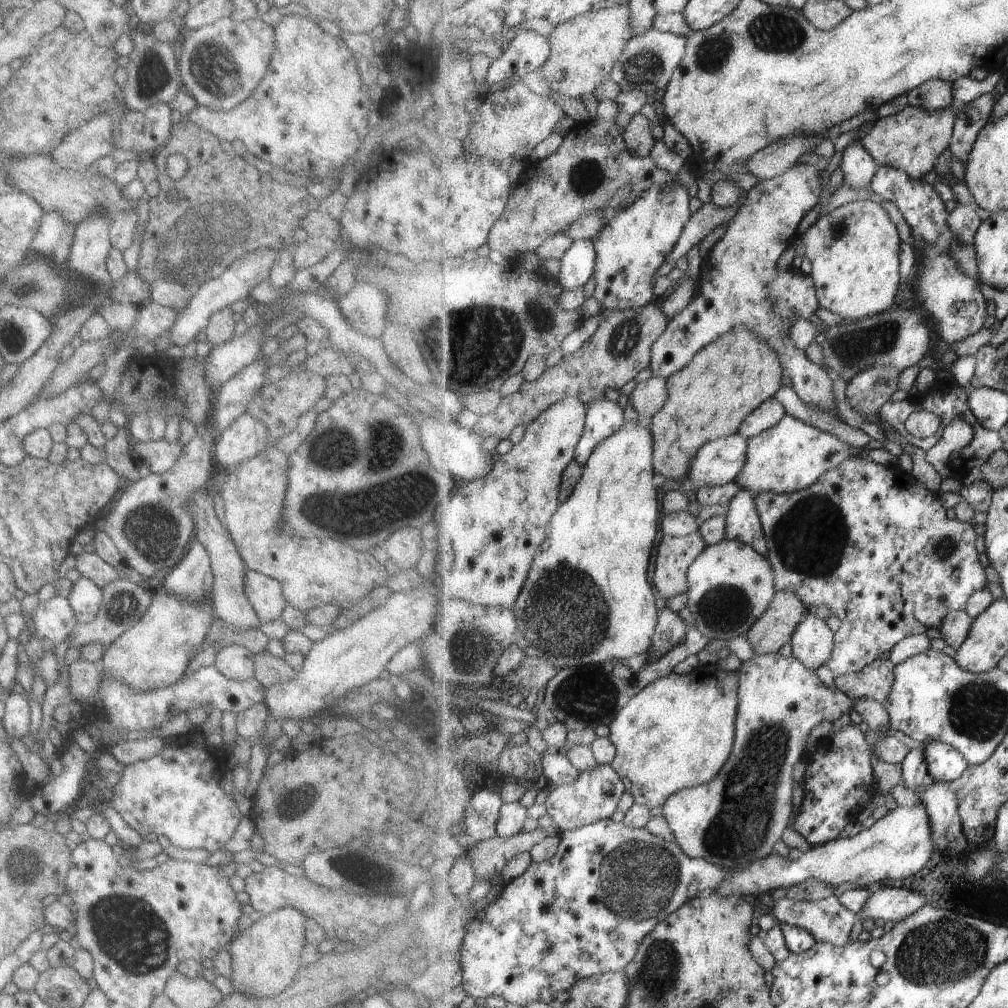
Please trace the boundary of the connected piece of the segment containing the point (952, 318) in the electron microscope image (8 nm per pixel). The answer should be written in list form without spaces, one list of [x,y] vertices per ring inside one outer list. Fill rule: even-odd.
[[[885,164],[880,166],[879,172],[875,174],[869,191],[879,200],[893,202],[913,228],[915,248],[919,254],[919,264],[916,266],[919,272],[917,301],[923,304],[929,316],[937,322],[935,330],[939,332],[941,340],[951,347],[956,342],[977,334],[985,326],[988,300],[981,292],[981,283],[961,272],[957,260],[952,257],[955,244],[952,241],[952,230],[947,222],[950,213],[947,212],[941,196],[935,192],[934,186],[924,180],[914,180],[907,175],[907,172]]]

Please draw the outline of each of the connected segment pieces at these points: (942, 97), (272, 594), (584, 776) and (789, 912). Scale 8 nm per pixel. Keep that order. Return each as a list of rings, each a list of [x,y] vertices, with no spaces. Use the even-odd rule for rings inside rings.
[[[931,80],[907,94],[909,105],[924,110],[945,110],[954,101],[953,83]]]
[[[246,571],[243,579],[243,594],[260,622],[275,621],[286,606],[277,580],[263,574]]]
[[[597,764],[593,770],[580,772],[575,782],[552,789],[544,806],[553,819],[553,825],[562,833],[611,818],[617,812],[617,804],[624,792],[625,782],[612,764]]]
[[[831,896],[830,898],[821,901],[795,901],[791,898],[783,898],[774,902],[773,915],[781,923],[791,924],[807,930],[815,936],[818,942],[831,942],[835,946],[845,946],[851,941],[851,932],[853,926],[859,919],[859,914],[851,912],[849,908],[845,908],[841,904],[839,897]]]

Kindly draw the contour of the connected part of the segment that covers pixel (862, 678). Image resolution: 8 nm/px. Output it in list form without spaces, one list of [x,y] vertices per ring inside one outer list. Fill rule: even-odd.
[[[878,659],[857,674],[833,676],[833,683],[837,690],[845,692],[853,699],[867,698],[884,704],[895,682],[895,669],[896,665],[890,659]]]

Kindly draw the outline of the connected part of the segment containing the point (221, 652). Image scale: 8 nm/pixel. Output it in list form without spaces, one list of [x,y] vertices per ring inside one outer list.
[[[223,646],[215,653],[213,667],[218,674],[233,681],[245,681],[254,677],[253,654],[241,646]]]

